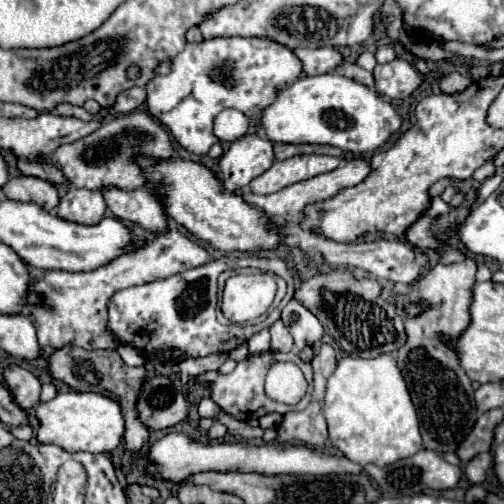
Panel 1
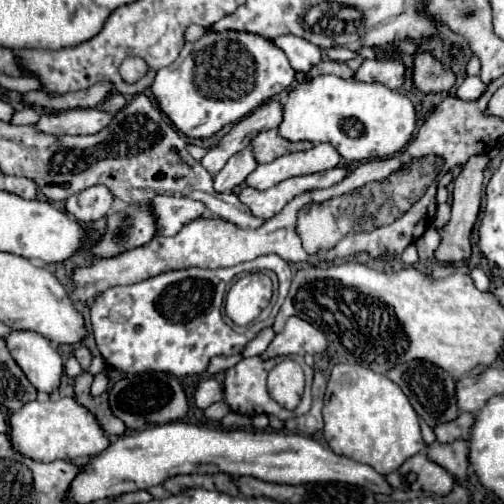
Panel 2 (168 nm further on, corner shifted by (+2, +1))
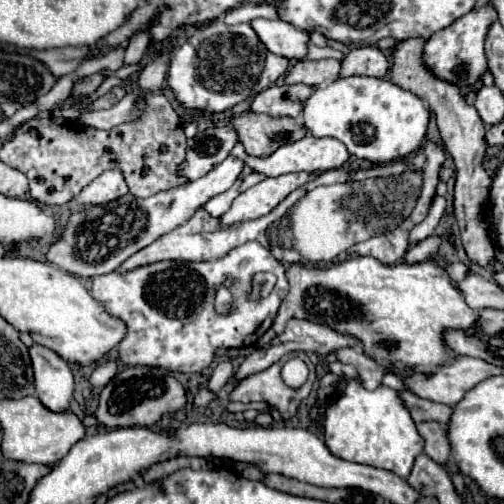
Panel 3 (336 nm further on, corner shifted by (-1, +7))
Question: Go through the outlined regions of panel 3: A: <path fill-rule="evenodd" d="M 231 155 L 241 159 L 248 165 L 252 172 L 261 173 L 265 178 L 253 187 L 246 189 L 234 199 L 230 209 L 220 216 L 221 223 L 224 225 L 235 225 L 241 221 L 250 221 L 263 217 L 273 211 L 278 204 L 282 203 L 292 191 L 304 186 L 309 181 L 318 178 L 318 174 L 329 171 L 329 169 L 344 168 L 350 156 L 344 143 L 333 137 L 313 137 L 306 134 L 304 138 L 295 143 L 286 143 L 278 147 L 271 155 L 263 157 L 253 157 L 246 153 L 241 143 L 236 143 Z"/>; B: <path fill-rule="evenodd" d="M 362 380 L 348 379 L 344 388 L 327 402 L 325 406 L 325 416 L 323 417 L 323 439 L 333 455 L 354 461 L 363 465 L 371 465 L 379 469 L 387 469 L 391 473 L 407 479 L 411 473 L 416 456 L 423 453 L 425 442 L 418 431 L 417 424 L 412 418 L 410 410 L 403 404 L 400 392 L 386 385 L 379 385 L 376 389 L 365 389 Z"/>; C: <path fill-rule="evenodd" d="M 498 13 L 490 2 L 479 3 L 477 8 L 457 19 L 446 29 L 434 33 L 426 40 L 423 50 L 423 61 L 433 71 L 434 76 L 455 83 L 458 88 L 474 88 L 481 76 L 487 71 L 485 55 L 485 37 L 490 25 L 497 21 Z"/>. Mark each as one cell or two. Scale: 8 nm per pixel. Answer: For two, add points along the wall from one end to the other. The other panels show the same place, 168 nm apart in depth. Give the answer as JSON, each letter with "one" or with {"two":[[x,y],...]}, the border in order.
{"A":{"two":[[317,174],[315,172],[300,171],[265,178]]},"B":"one","C":"one"}

